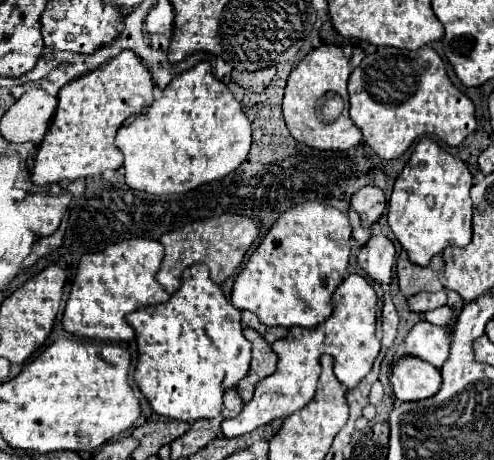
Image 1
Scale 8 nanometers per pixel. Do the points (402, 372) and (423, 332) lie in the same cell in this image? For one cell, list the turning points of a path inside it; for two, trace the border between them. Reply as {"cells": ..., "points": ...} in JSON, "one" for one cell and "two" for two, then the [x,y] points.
{"cells":"two","points":[[394,361],[406,358],[407,356],[414,356],[416,359],[424,360],[435,366],[435,368],[440,369]]}

